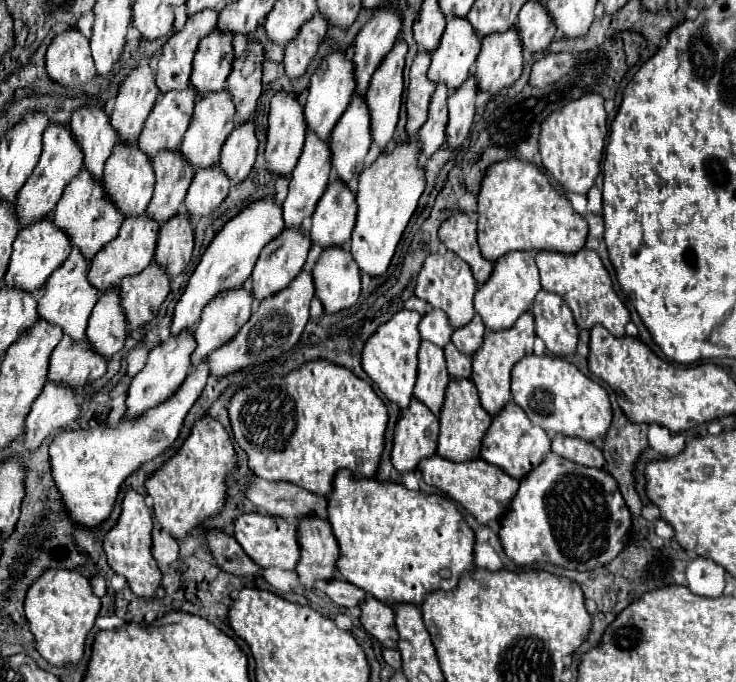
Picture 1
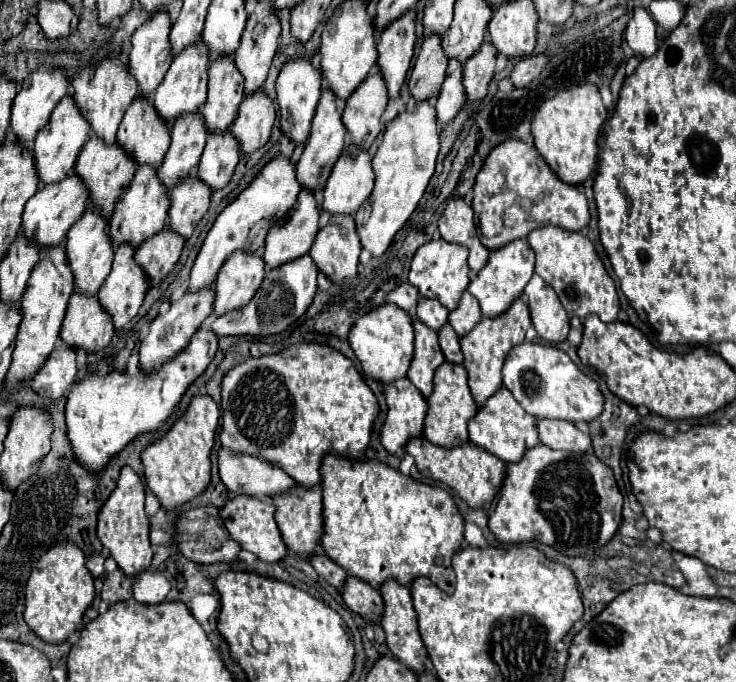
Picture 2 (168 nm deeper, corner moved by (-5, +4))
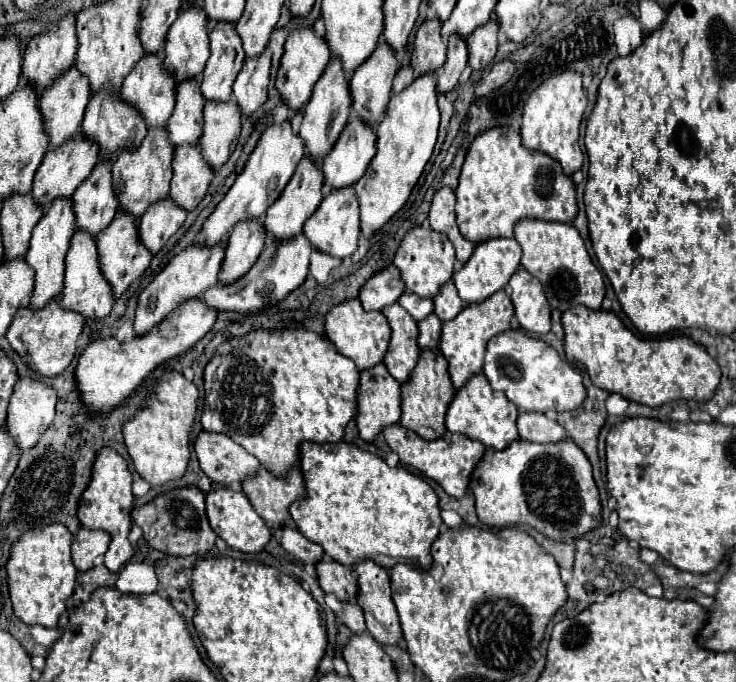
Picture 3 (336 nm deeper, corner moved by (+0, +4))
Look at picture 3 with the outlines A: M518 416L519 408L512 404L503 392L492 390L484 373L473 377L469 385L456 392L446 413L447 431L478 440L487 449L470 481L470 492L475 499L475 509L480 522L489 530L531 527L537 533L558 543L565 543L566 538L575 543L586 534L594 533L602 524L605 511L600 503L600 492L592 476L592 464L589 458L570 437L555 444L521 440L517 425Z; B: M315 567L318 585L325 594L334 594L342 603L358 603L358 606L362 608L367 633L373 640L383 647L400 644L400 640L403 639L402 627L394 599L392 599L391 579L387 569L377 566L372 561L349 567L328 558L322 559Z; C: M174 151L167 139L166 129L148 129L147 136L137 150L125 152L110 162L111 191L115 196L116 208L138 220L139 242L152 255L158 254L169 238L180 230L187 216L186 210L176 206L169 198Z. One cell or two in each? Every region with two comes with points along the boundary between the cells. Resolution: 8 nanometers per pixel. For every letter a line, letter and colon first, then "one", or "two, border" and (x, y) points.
A: two, border (519, 439), (514, 440), (504, 449), (493, 449), (490, 447), (487, 449)
B: two, border (353, 567), (352, 570), (356, 575), (358, 589), (357, 602)
C: two, border (168, 197), (153, 204), (138, 220)

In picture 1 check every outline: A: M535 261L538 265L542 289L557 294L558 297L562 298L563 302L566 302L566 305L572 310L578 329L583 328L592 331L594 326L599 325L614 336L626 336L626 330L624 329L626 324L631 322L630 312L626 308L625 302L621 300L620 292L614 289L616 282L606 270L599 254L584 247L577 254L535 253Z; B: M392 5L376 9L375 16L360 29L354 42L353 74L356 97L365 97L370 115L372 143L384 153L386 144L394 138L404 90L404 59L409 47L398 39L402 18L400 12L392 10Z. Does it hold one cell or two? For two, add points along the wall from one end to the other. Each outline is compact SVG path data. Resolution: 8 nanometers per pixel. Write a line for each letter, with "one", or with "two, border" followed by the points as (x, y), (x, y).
A: one
B: two, border (397, 38), (373, 72), (364, 94), (365, 96)

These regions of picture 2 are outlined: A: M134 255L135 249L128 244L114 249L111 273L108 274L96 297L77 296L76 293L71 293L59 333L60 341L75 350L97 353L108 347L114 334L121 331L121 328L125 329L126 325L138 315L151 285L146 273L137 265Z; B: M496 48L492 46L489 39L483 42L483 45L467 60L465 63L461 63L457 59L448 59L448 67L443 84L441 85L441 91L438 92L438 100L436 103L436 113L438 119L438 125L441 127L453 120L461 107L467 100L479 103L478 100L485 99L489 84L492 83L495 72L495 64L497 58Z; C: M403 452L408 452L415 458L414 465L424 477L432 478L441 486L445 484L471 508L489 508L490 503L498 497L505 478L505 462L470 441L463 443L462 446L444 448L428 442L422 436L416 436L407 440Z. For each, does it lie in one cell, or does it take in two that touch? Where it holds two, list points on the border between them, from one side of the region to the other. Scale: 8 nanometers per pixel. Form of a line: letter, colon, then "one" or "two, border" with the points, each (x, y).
A: two, border (97, 297), (102, 307), (110, 316), (114, 327), (118, 330)
B: two, border (464, 63), (462, 86), (468, 99)
C: one

